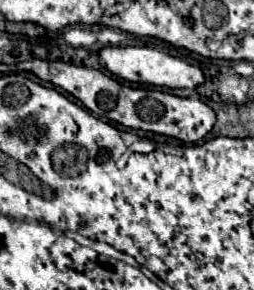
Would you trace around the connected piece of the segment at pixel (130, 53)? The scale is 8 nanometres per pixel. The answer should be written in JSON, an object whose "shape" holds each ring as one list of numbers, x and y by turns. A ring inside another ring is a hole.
{"shape":[[107,46,99,50,99,58,103,60,105,68,129,82,139,84,153,84,153,86,167,86,167,88,197,88,205,78,197,66,187,64,185,60,173,58,165,52,159,52,149,46]]}

